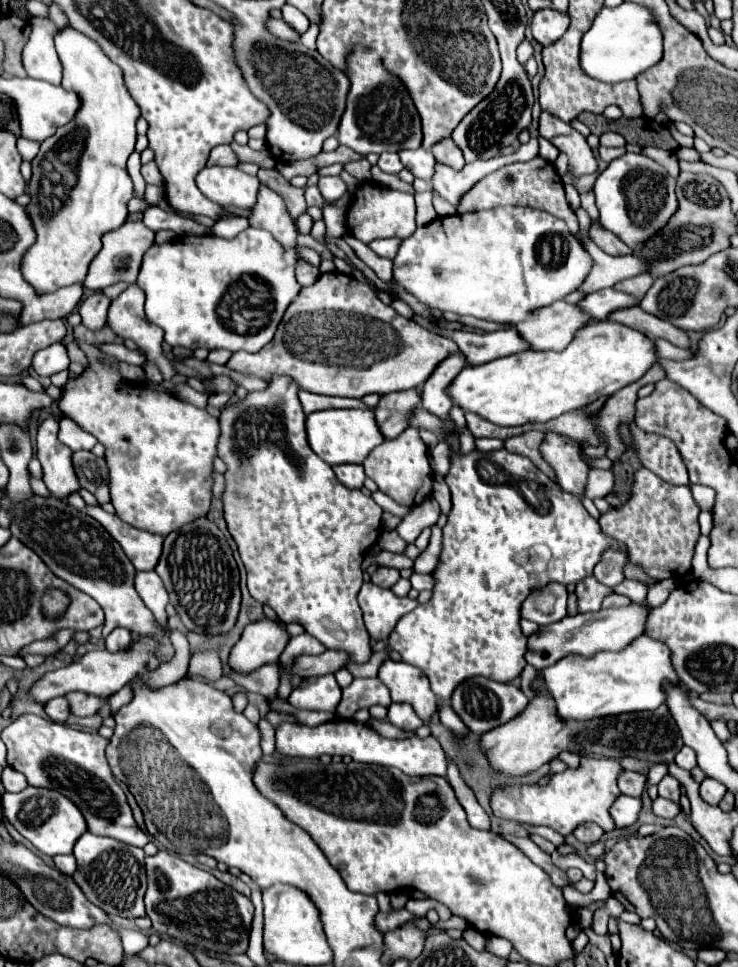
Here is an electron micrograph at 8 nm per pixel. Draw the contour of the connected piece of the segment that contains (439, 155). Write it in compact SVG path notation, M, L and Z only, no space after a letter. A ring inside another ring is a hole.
M451 138L449 140L439 140L437 144L433 144L431 152L433 152L433 156L435 156L437 162L447 164L451 168L461 168L465 164L461 150L457 148L457 144L453 144Z

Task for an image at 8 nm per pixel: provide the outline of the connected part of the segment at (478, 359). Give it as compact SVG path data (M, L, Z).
M418 314L414 315L413 320L435 333L453 338L471 366L485 364L485 362L491 362L491 360L497 360L497 358L503 358L509 354L529 350L529 344L519 336L519 332L515 328L503 328L503 330L495 330L495 332L475 334L475 332L462 330L441 329Z

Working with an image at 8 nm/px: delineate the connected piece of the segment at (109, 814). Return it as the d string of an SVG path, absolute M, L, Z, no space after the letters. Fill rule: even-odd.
M23 714L1 732L1 740L7 746L7 766L25 774L29 786L57 790L73 800L73 804L77 804L85 816L89 832L139 848L149 842L149 836L133 818L125 792L111 774L105 758L105 748L109 744L107 738L99 736L97 732L81 732L71 726L63 726L35 714Z

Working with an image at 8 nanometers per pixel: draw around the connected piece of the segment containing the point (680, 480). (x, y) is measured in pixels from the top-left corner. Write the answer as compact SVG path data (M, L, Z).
M631 424L631 436L633 450L637 452L637 458L643 464L643 468L651 470L669 484L689 484L687 468L681 460L677 446L673 446L671 440L641 432L637 424Z

